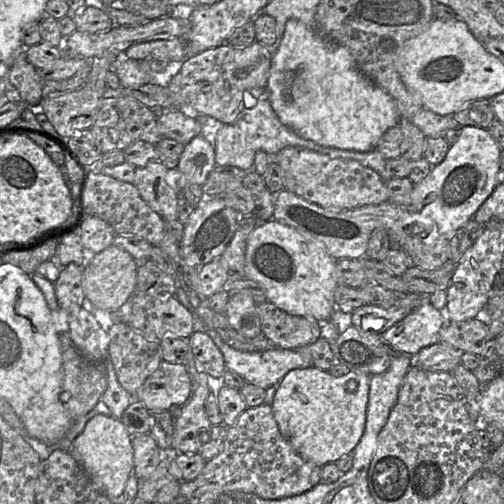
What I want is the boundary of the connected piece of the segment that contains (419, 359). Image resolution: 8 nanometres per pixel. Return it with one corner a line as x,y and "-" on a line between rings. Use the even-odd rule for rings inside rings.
438,342
411,356
411,366
427,371
451,372
460,364
462,353
450,344

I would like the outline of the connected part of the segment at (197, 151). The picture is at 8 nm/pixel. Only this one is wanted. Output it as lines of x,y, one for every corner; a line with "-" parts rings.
202,135
192,138
185,144
183,152
180,155
178,165
175,169
175,190
179,195
181,195
181,192
186,185
197,184
202,186
215,166
214,146

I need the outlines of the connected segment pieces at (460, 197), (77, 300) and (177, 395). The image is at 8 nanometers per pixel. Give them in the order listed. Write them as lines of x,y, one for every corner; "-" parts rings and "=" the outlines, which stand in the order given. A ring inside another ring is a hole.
464,126
457,141
450,146
444,160
434,165
419,183
413,184
409,209
431,218
432,231
424,243
434,245
438,238
448,237
470,219
498,184
501,148
487,129
=
71,263
62,268
54,282
55,295
59,306
67,311
78,311
83,308
85,294
82,287
83,266
=
163,361
132,396
153,411
183,405
191,394
191,378
185,364

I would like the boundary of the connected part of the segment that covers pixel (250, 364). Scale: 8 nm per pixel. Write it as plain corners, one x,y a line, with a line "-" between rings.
195,314
194,328
195,331
205,332
211,337
223,354
226,370
236,372
244,379
245,382
256,385
264,390
275,384
280,384
284,376
293,369
308,368
313,366
312,362
308,358
305,358
300,352
295,350
287,350
276,347
261,352
237,350
225,343
214,329
208,328
202,319

